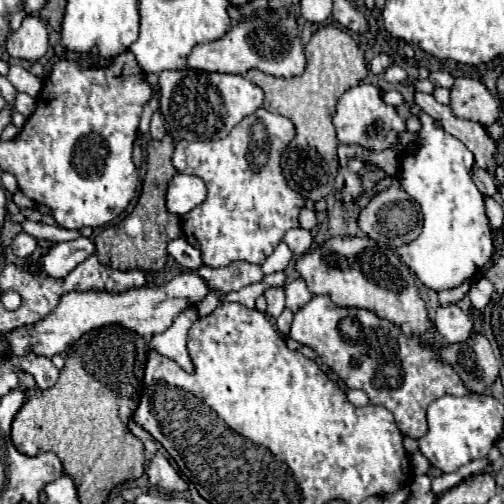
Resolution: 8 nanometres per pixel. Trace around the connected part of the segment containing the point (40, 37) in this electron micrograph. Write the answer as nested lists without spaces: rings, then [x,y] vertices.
[[[38,16],[24,18],[22,26],[12,32],[6,40],[6,52],[12,58],[22,58],[36,62],[46,54],[48,48],[48,30]]]

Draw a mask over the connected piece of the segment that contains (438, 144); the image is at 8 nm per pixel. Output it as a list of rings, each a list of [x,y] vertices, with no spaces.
[[[414,104],[420,116],[420,144],[412,152],[400,156],[402,188],[420,204],[424,228],[420,236],[398,248],[398,256],[416,278],[434,292],[450,290],[472,278],[492,256],[492,232],[484,212],[484,196],[472,182],[472,152],[448,134],[432,116]]]

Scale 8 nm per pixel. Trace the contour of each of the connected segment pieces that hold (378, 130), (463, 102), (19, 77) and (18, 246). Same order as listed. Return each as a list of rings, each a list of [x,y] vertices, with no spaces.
[[[358,84],[344,92],[344,96],[338,100],[334,114],[334,126],[340,142],[358,144],[368,150],[386,150],[396,142],[396,136],[406,130],[404,120],[398,116],[396,108],[386,104],[380,92],[382,90],[376,84]]]
[[[458,78],[454,88],[450,90],[450,110],[454,116],[480,122],[482,126],[490,126],[500,116],[498,98],[490,94],[490,90],[474,78]]]
[[[14,66],[14,70],[8,72],[8,78],[10,78],[10,82],[14,82],[14,88],[18,92],[26,92],[26,94],[30,94],[34,98],[40,94],[42,82],[34,74],[24,70],[22,66]]]
[[[20,232],[20,234],[14,238],[14,242],[12,242],[12,252],[14,252],[16,258],[26,260],[26,258],[32,256],[32,252],[36,250],[36,246],[38,246],[38,242],[36,242],[34,236],[30,236],[30,234],[26,234],[26,232]]]

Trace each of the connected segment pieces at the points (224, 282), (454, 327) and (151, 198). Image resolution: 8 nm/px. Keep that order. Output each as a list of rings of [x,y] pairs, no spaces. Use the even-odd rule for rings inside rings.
[[[236,260],[224,268],[200,266],[196,272],[204,280],[208,280],[208,284],[212,284],[214,288],[218,288],[226,294],[238,291],[243,286],[254,284],[254,282],[264,278],[258,264],[250,264],[250,262],[242,262],[242,260]]]
[[[454,304],[446,308],[436,308],[434,326],[448,344],[464,342],[472,334],[472,320]]]
[[[164,136],[164,140],[152,140],[148,144],[148,170],[142,184],[142,194],[138,198],[136,208],[128,214],[120,223],[109,225],[100,230],[94,238],[98,260],[102,264],[112,266],[116,270],[142,270],[142,272],[160,272],[166,266],[168,252],[166,246],[170,240],[182,236],[180,218],[170,214],[164,204],[166,188],[172,176],[176,174],[172,166],[172,150],[174,142],[170,136]]]

